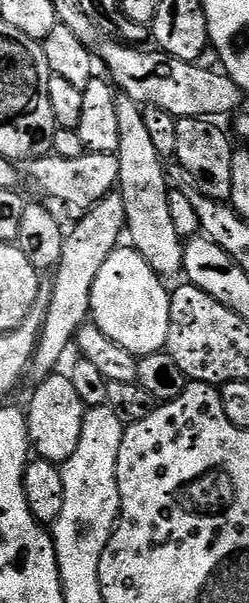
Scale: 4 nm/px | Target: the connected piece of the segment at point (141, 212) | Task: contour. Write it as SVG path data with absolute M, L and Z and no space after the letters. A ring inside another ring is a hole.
M117 93L116 107L118 108L118 164L120 165L120 184L118 193L125 201L126 234L130 239L133 250L138 251L154 268L154 272L165 280L171 280L184 269L185 243L174 232L174 220L170 216L170 200L168 191L168 174L164 171L165 159L160 157L158 148L154 148L154 139L146 128L144 111L130 96Z

